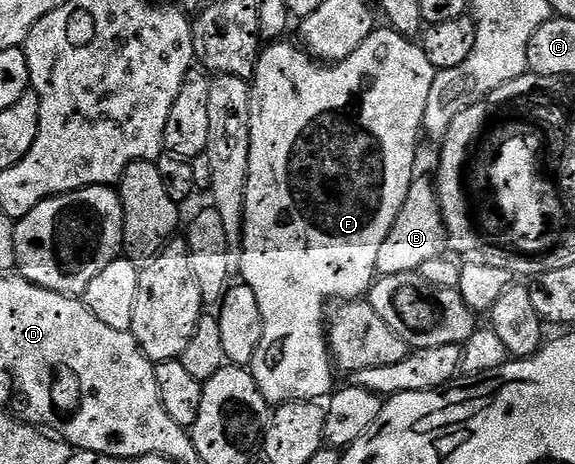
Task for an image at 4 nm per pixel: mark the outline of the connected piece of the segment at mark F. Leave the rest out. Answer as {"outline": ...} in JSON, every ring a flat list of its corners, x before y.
{"outline":[[375,29,367,39,362,42,360,49,356,49,356,53,352,53,352,57,348,57,339,63,331,63,323,65,319,60,311,57,297,42,286,43,287,41,274,41,269,45,261,48,258,56,258,64,254,70,254,78,250,83,250,156,248,157,248,185,246,186,246,196,244,197,244,221,242,222,242,246,240,254,236,259,236,271,242,274,241,282,245,286,252,289,252,293,256,293,256,302,260,304,260,317,264,317,264,333,260,337,260,349,256,349,256,357,251,361,248,368,253,375,256,385,260,389,260,393,271,405,281,405,284,403,295,403,296,401,304,401,312,403,322,401,327,398,335,390,334,375,336,376,336,368,332,358,332,352,328,342,328,311,326,315,326,306,333,299,337,301,358,301,369,292,374,285,374,280,378,275,378,266,376,265,376,256,380,253,380,245,384,245,384,237,388,237,388,233,392,229,392,225,396,221,396,217,400,213,400,209,404,205,404,197,408,197,408,189,412,185,412,181,416,178,414,171,414,162,418,159,418,135,422,131,422,118,424,117,424,105,428,105,428,89,434,80,436,69,432,65,432,61,428,61,428,57,424,57,424,49,413,38,402,35,393,29]]}

